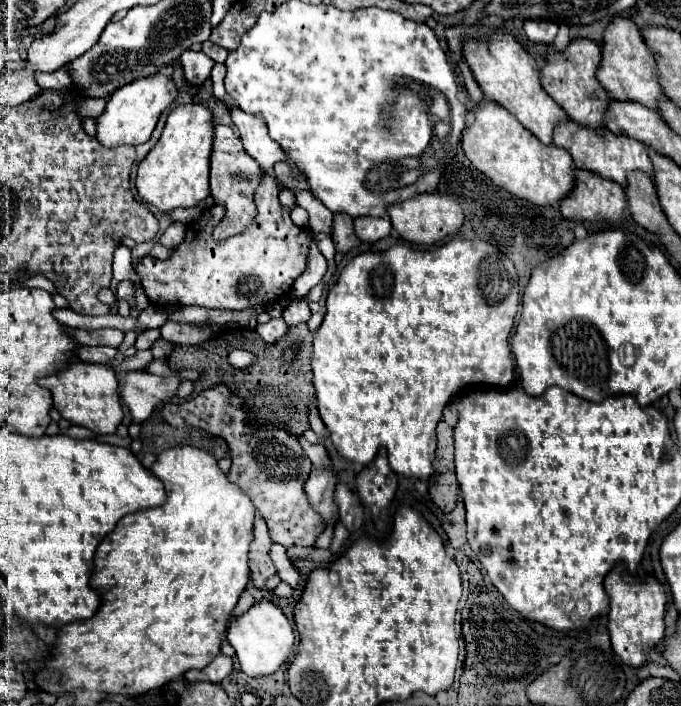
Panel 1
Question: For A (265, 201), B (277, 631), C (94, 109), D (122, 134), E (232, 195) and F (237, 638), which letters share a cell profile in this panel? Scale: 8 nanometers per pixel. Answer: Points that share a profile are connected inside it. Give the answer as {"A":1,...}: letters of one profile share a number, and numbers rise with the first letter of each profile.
{"A":1,"B":2,"C":3,"D":4,"E":5,"F":2}

